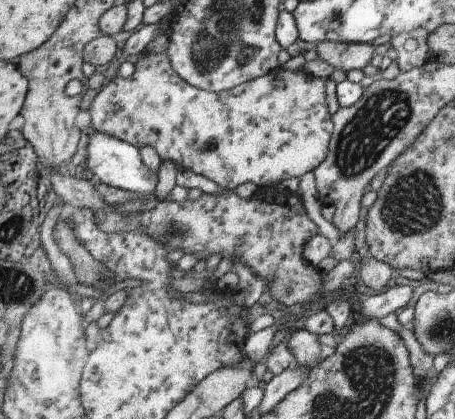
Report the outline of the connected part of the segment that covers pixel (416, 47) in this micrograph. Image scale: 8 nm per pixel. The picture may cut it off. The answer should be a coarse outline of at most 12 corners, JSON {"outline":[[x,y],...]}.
{"outline":[[428,30],[397,35],[405,42],[398,52],[401,73],[429,61]]}

